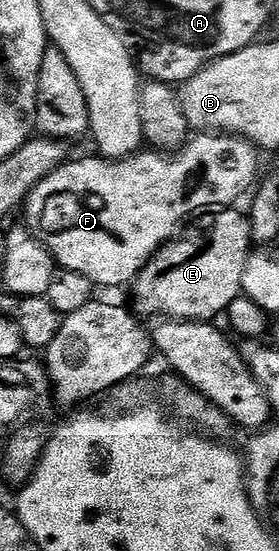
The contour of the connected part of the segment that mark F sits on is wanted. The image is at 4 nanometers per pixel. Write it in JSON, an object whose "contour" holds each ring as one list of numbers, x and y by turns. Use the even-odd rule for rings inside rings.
{"contour":[[205,131,186,141,172,155,161,151,145,152,138,151,124,159,106,159,100,155,85,157,82,161,70,159,29,192,23,206,24,224,49,248,54,262,61,269,87,275,97,287,128,286,137,280,141,268,156,255,157,250,178,236,177,228,192,213,232,206,259,181,258,150,244,137,214,135]]}

